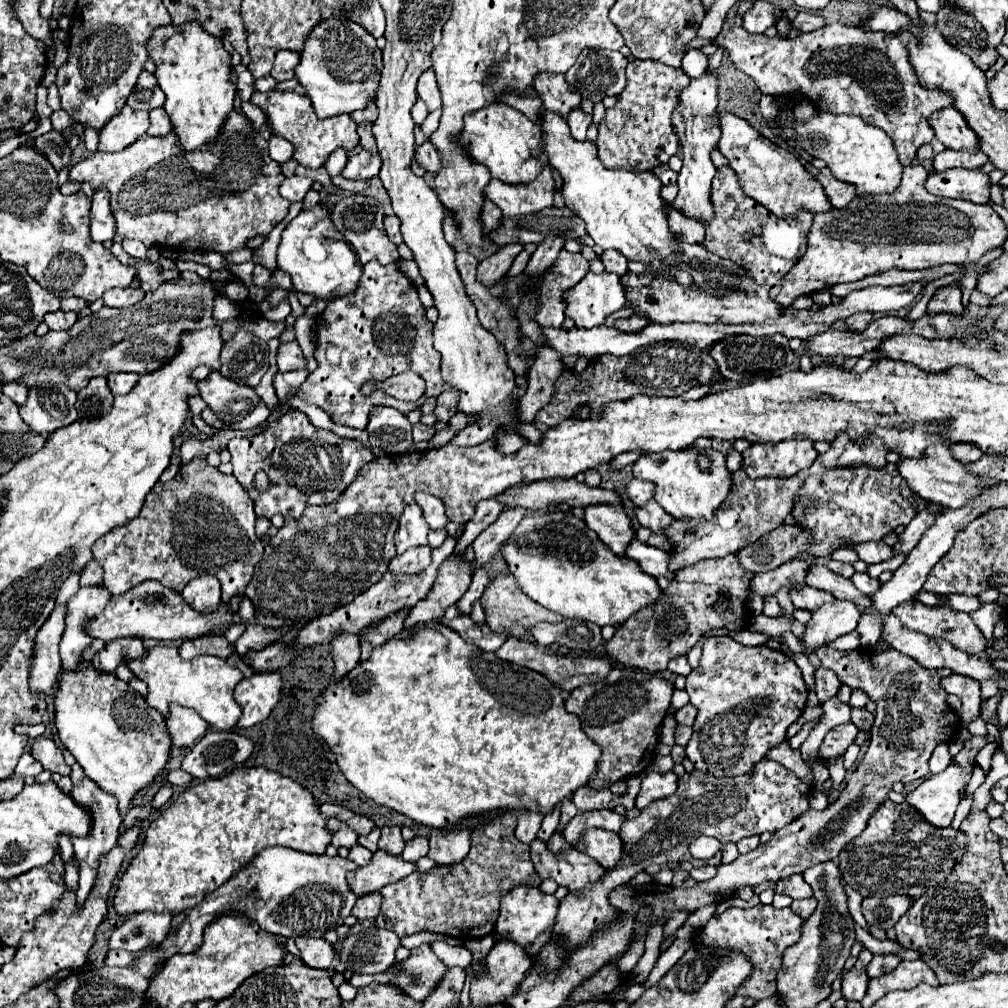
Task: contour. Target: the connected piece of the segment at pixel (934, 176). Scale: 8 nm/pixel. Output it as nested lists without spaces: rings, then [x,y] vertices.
[[[950,168],[944,172],[932,172],[926,178],[926,190],[942,198],[960,198],[976,204],[990,200],[990,180],[982,170]]]

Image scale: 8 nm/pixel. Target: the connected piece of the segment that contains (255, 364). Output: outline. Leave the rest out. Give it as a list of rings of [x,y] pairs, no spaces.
[[[240,328],[222,348],[220,374],[246,386],[258,386],[266,374],[268,354],[270,350],[264,340],[258,340],[258,336]]]

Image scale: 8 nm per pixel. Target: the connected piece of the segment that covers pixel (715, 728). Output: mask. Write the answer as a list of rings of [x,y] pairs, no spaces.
[[[712,636],[706,640],[698,668],[686,676],[686,692],[690,696],[690,704],[698,708],[698,716],[692,726],[694,734],[686,746],[686,754],[696,770],[716,778],[746,776],[754,770],[754,764],[766,758],[770,748],[786,740],[788,726],[800,718],[808,698],[802,672],[790,656],[768,646],[744,646],[730,636]]]

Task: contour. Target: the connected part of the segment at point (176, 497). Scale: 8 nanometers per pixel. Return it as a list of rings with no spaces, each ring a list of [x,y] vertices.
[[[198,456],[180,466],[180,472],[170,482],[158,482],[146,496],[142,512],[124,524],[124,528],[112,528],[106,536],[98,538],[92,552],[94,560],[98,560],[104,568],[104,586],[110,590],[110,594],[128,592],[134,584],[148,578],[162,582],[166,588],[182,592],[192,578],[208,574],[218,578],[222,586],[222,600],[230,602],[234,596],[244,594],[254,576],[254,568],[262,558],[264,544],[256,536],[256,514],[246,490],[234,476],[224,476],[216,468],[208,466],[206,456]]]

